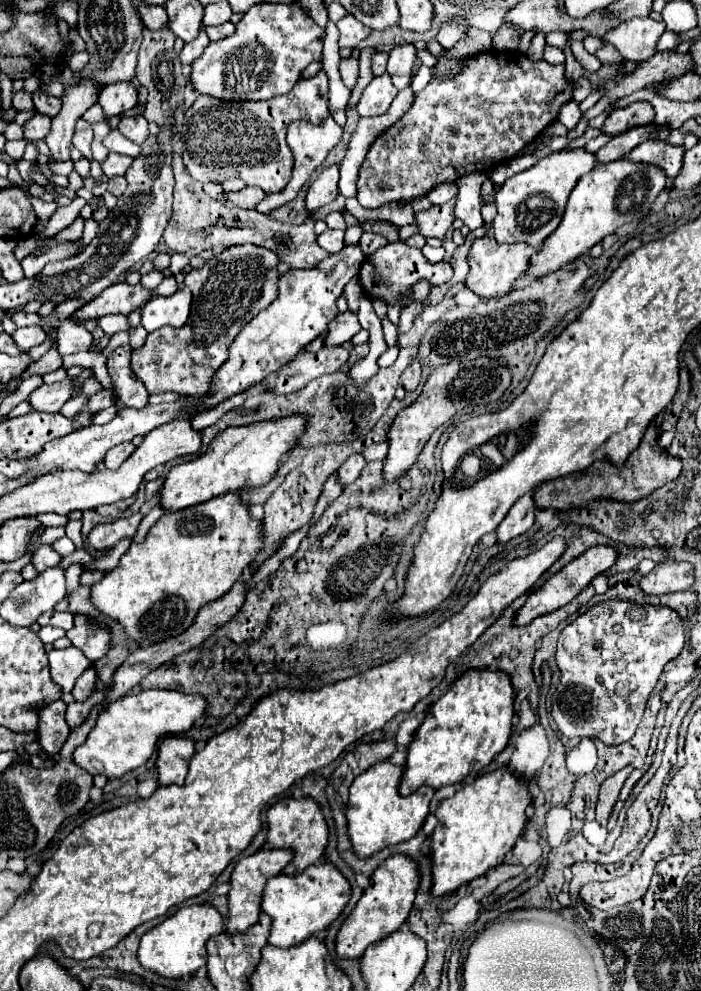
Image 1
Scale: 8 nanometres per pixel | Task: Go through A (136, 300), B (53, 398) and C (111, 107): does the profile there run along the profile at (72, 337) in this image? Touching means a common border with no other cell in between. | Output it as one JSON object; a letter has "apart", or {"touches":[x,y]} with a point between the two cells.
{"A":{"touches":[76,321]},"B":"apart","C":"apart"}

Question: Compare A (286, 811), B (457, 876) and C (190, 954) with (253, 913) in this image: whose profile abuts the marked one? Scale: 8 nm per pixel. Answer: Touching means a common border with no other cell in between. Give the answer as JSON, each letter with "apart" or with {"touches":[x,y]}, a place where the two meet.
{"A":{"touches":[283,848]},"B":"apart","C":{"touches":[224,924]}}

